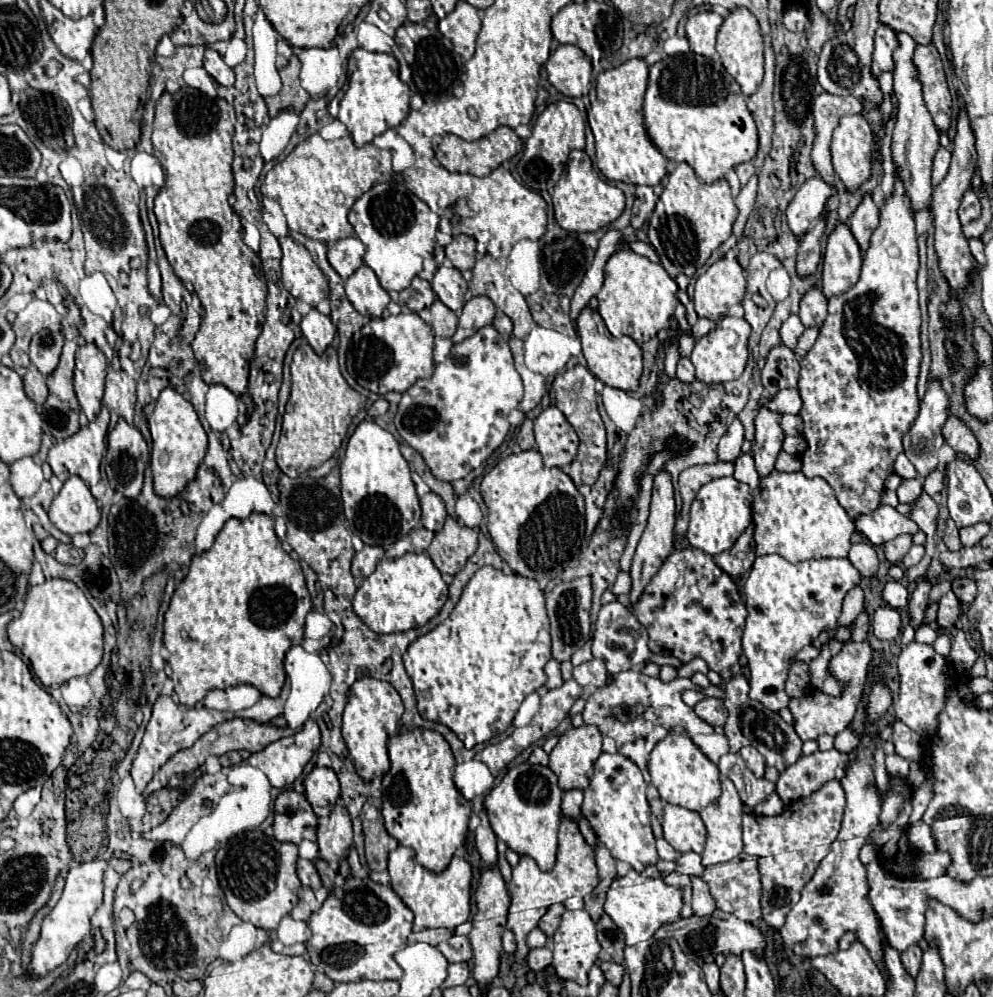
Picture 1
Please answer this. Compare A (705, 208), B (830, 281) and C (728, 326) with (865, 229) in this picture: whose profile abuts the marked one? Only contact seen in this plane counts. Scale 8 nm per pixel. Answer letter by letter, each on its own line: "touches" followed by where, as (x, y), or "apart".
A: apart
B: touches (854, 236)
C: apart

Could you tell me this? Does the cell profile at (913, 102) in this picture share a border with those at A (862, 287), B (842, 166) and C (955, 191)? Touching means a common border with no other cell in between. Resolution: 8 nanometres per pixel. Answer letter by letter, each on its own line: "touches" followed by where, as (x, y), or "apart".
A: touches (906, 190)
B: apart
C: touches (931, 196)

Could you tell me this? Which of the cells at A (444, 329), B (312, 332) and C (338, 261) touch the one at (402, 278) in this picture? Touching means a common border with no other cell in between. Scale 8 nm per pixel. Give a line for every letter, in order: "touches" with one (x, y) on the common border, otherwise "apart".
A: apart
B: apart
C: touches (364, 246)

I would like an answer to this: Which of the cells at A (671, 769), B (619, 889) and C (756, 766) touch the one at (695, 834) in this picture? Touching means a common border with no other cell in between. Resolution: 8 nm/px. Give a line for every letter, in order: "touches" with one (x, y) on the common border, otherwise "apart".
A: touches (682, 806)
B: apart
C: apart

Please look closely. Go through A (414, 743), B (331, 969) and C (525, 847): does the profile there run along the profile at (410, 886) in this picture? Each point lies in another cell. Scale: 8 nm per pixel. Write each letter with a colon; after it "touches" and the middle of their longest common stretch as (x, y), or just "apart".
A: touches (422, 864)
B: touches (404, 904)
C: apart

